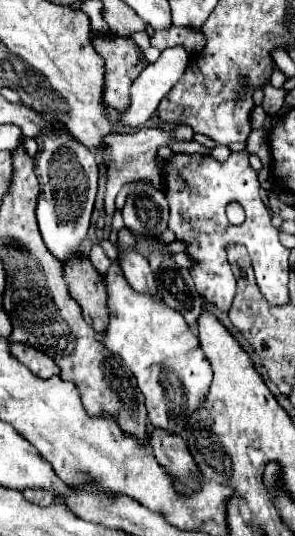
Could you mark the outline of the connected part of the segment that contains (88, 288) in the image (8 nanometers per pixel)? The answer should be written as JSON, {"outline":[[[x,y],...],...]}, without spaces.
{"outline":[[[77,256],[71,260],[71,264],[63,266],[63,278],[69,284],[71,296],[81,306],[83,320],[91,324],[91,328],[97,334],[103,334],[107,330],[109,322],[109,310],[107,310],[107,292],[105,284],[91,266],[89,260],[83,256]]]}

